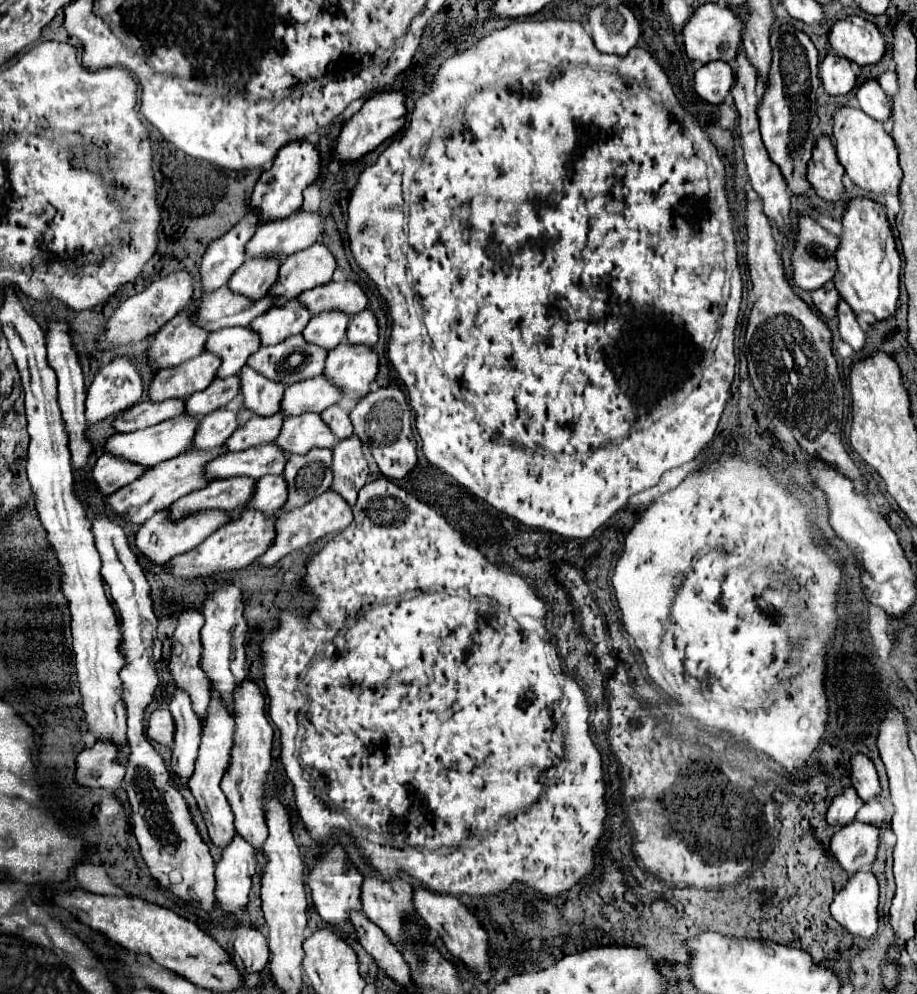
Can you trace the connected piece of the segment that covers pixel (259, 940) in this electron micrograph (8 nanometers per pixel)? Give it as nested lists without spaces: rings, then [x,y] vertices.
[[[237,928],[235,952],[237,952],[237,956],[241,956],[241,960],[243,960],[245,974],[257,974],[257,972],[261,972],[261,970],[267,966],[267,962],[269,962],[267,940],[265,940],[263,932],[257,930],[257,928],[249,928],[249,930]]]

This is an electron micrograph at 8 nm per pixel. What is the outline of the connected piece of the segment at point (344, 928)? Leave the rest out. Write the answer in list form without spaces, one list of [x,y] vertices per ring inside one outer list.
[[[331,846],[327,854],[317,862],[317,866],[311,870],[307,884],[311,888],[311,896],[315,902],[315,908],[319,916],[341,936],[345,938],[357,938],[357,930],[351,924],[351,914],[361,910],[361,884],[363,876],[349,864],[347,854],[341,846]]]

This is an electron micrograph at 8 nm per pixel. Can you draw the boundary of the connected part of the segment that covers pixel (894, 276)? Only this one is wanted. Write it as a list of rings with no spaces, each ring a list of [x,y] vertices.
[[[855,198],[845,214],[843,214],[843,236],[837,250],[837,272],[835,272],[835,286],[843,300],[837,306],[837,318],[839,318],[839,332],[841,338],[855,350],[865,348],[865,332],[859,326],[855,314],[871,312],[877,320],[887,320],[897,310],[899,300],[899,270],[901,270],[901,258],[895,246],[895,238],[891,232],[891,226],[885,216],[885,208],[879,202],[873,202],[869,198]]]

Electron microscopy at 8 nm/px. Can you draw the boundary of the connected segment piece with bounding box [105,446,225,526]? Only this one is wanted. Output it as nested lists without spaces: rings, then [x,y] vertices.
[[[215,448],[215,450],[189,450],[169,462],[161,462],[149,470],[145,470],[141,474],[141,478],[137,478],[135,482],[127,484],[125,488],[117,490],[115,494],[107,496],[105,498],[105,506],[109,506],[109,510],[113,514],[121,514],[125,516],[129,522],[133,524],[143,524],[147,522],[153,514],[165,510],[167,506],[171,506],[175,500],[179,500],[181,496],[193,492],[193,490],[201,490],[205,486],[205,464],[211,460],[211,458],[217,458],[219,454],[223,454],[225,450]]]

